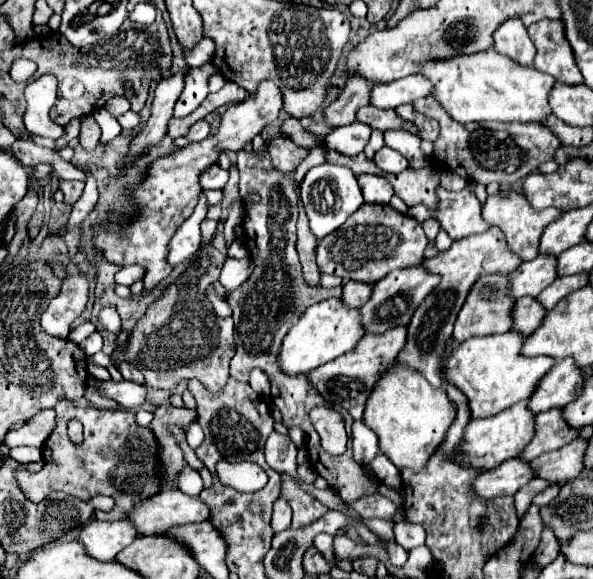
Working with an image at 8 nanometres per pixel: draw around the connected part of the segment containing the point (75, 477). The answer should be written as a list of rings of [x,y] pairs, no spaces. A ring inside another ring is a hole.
[[[63,397],[55,403],[53,409],[57,415],[57,427],[43,445],[43,469],[39,473],[17,473],[17,479],[31,501],[41,501],[51,491],[63,491],[81,501],[89,501],[95,495],[109,495],[115,499],[115,509],[109,513],[97,509],[95,519],[119,521],[125,519],[125,513],[133,503],[161,491],[153,477],[153,469],[157,465],[157,441],[153,441],[153,433],[149,427],[139,427],[135,423],[133,411],[101,411],[97,407],[77,407]],[[69,419],[79,419],[83,423],[83,445],[73,445],[67,439]]]

